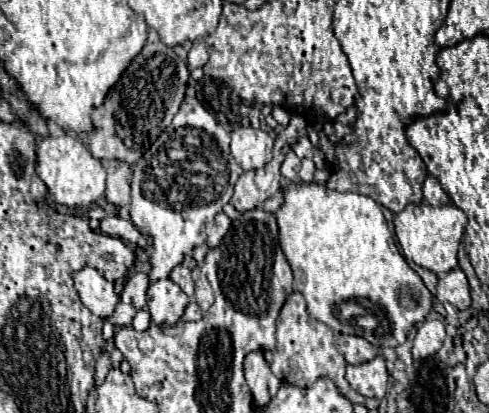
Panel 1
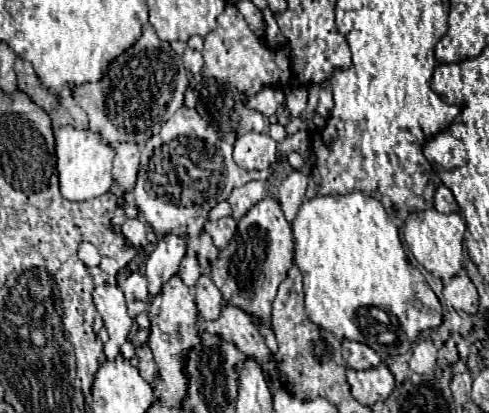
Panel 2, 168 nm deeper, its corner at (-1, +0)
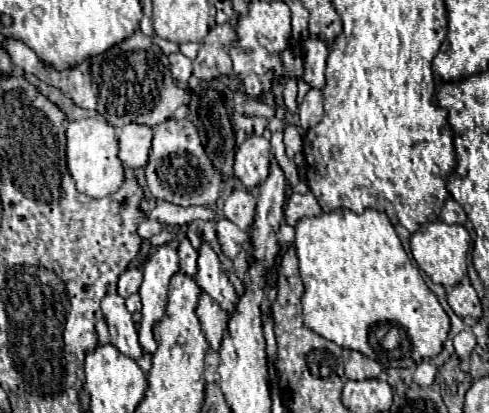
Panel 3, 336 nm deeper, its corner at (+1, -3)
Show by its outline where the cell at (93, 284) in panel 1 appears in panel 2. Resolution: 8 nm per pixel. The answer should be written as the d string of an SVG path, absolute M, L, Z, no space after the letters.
M101 285L93 291L93 301L103 317L103 323L109 331L109 341L105 343L105 355L113 361L119 355L121 345L127 341L133 327L133 319L127 313L127 303L123 291L115 285Z

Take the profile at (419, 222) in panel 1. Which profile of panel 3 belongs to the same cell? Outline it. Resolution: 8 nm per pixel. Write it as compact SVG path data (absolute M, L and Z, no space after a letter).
M427 222L421 224L415 234L409 238L411 254L417 266L435 282L445 288L459 284L467 276L467 248L469 248L469 232L461 224L445 224L445 222Z

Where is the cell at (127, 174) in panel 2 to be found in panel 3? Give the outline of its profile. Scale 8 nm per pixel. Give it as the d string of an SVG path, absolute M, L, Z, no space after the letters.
M127 124L117 130L119 160L123 168L143 168L147 164L147 154L151 148L151 128L141 128L139 124Z

